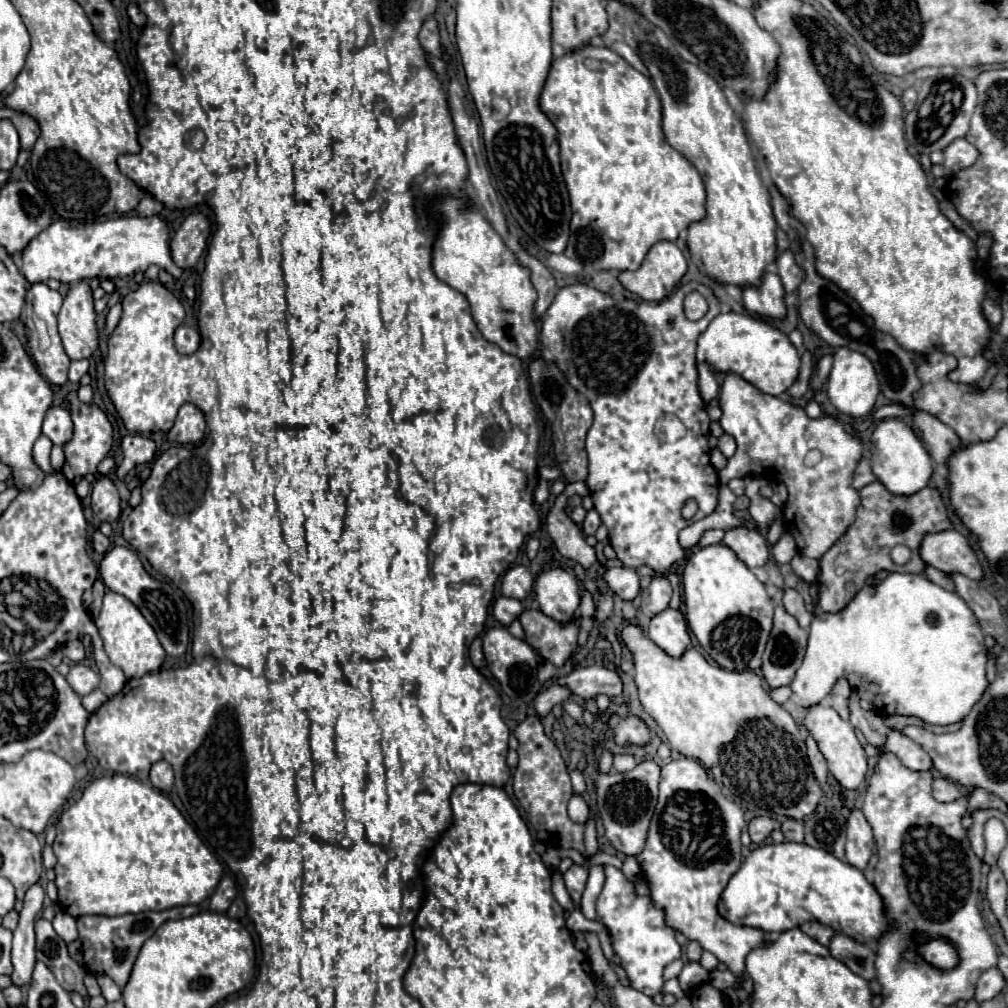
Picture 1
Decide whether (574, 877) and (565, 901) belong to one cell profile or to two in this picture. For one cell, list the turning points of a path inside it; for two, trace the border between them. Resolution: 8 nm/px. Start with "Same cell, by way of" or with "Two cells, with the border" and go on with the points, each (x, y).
Two cells, with the border (562, 873), (565, 888), (567, 889), (569, 896), (571, 896), (572, 905), (574, 906), (574, 908)

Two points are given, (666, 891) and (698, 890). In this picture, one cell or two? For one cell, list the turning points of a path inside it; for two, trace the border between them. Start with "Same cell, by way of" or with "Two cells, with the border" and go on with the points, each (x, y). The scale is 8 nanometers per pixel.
Same cell, by way of (682, 891)

